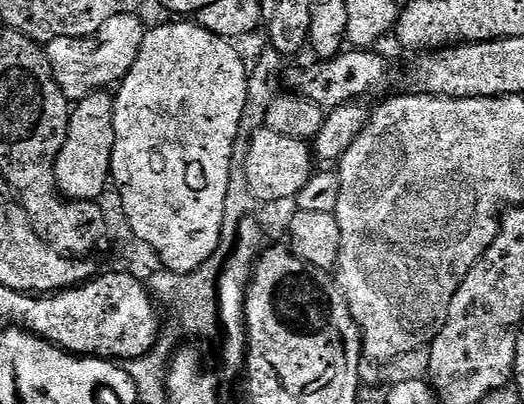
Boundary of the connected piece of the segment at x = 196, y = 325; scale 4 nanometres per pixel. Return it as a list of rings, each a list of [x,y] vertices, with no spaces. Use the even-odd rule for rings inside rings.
[[[267,47],[260,55],[255,67],[252,66],[248,74],[246,99],[244,112],[241,113],[241,125],[237,141],[234,142],[233,157],[230,161],[230,181],[227,200],[225,201],[225,216],[222,218],[222,233],[219,237],[219,243],[216,254],[212,256],[205,264],[199,266],[190,273],[180,275],[175,271],[169,271],[164,267],[157,267],[157,270],[150,273],[148,279],[145,279],[145,286],[152,296],[161,302],[168,299],[169,295],[175,297],[181,302],[177,309],[183,316],[188,317],[185,327],[189,331],[201,337],[207,337],[219,329],[219,303],[218,303],[218,283],[224,259],[230,255],[235,245],[236,235],[239,232],[240,221],[243,218],[241,205],[236,197],[237,191],[242,190],[243,183],[247,181],[245,174],[245,164],[248,161],[249,145],[251,138],[260,128],[266,126],[269,105],[275,100],[280,92],[279,73],[285,63],[282,55],[275,48]]]

